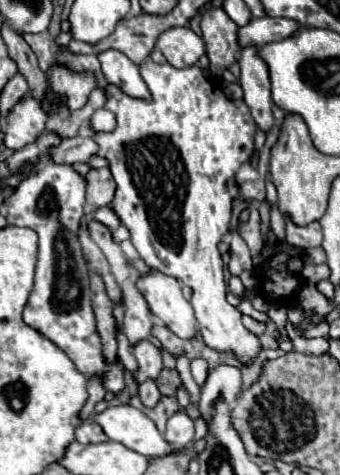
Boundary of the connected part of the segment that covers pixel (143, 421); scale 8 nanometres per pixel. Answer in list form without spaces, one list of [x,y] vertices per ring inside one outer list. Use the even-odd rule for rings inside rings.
[[[130,404],[112,406],[102,414],[94,416],[94,420],[102,426],[110,440],[120,442],[126,448],[140,452],[144,456],[162,458],[178,452],[162,438],[156,424],[144,412],[136,410]]]

